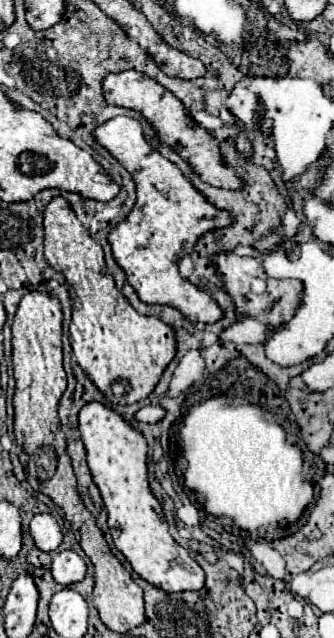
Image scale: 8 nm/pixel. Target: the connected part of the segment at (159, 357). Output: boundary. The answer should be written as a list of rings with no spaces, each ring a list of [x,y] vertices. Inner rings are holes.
[[[53,197],[43,211],[43,255],[45,261],[59,273],[63,273],[71,301],[73,301],[73,315],[69,325],[69,341],[71,341],[71,359],[85,371],[85,375],[93,381],[93,385],[113,403],[113,405],[131,405],[137,403],[155,389],[163,369],[169,365],[175,353],[173,329],[165,325],[157,317],[145,317],[137,313],[129,301],[125,301],[123,293],[115,287],[113,277],[101,275],[101,267],[105,265],[101,247],[89,237],[87,229],[81,225],[73,209],[63,197]]]

